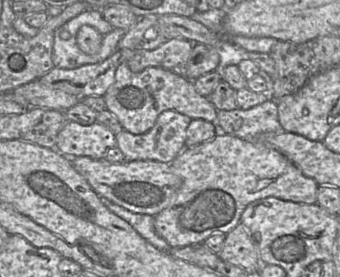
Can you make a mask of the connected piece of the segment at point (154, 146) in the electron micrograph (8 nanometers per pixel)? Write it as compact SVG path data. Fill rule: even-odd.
M174 110L163 111L154 126L146 133L134 135L126 130L116 134L116 147L124 155L125 162L134 160L156 160L164 163L172 161L186 147L186 130L192 119Z

